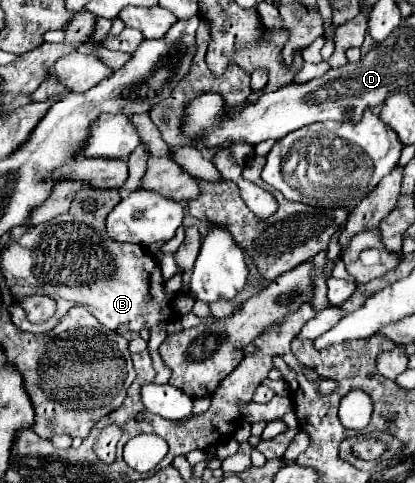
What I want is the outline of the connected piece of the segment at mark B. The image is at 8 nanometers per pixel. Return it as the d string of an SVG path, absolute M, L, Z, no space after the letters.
M84 189L80 191L78 197L94 199L98 205L96 213L90 215L82 211L80 199L76 199L70 211L42 225L28 227L26 233L22 235L22 241L20 239L16 241L22 247L34 247L34 255L36 255L34 277L26 279L24 283L48 293L54 299L64 299L74 305L82 301L94 311L94 317L98 317L102 325L118 333L140 331L142 327L152 329L162 319L172 319L174 311L170 311L170 305L166 305L170 297L166 297L164 293L160 265L158 263L154 265L154 261L150 259L150 253L142 245L116 243L116 241L110 241L106 235L104 221L106 221L106 215L120 201L118 191L116 189Z

